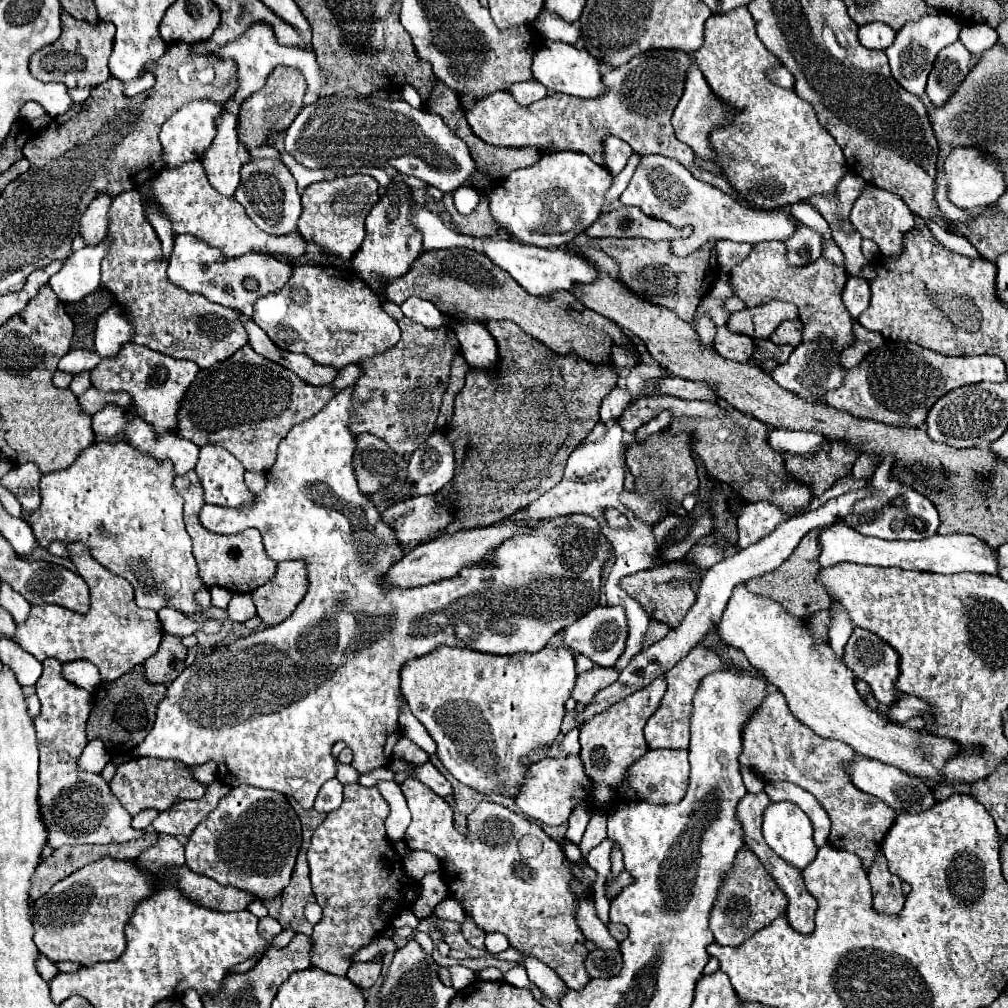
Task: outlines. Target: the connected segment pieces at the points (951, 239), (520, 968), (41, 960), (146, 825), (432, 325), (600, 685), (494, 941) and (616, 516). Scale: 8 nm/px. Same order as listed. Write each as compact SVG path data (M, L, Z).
M932 221L926 222L926 225L934 235L934 238L948 249L973 259L979 257L979 253L966 238L950 233Z
M523 965L514 966L511 971L504 973L503 980L506 983L518 987L518 988L527 988L530 989L531 992L537 993L538 995L534 995L535 999L540 1003L542 999L541 991L529 980L526 969Z
M40 953L38 959L36 959L36 969L38 969L38 973L40 973L40 977L42 977L44 981L50 981L50 979L58 973L56 965L54 965L50 959L46 959L42 953Z
M144 809L132 819L132 827L134 829L150 829L150 823L156 819L156 815L158 815L156 809Z
M410 297L400 307L402 307L406 317L410 317L416 323L422 323L428 329L436 329L436 327L442 327L446 323L446 317L436 309L434 303L426 301L426 299Z
M594 667L582 675L578 675L574 691L572 691L572 699L576 703L588 705L592 701L592 697L596 695L596 691L608 687L610 683L614 683L618 679L618 671L614 667Z
M488 933L485 937L485 947L491 954L500 953L510 947L508 940L501 933Z
M606 511L606 523L612 527L612 529L626 529L628 527L628 519L620 513L620 511Z

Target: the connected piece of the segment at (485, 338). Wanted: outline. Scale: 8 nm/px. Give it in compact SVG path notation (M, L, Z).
M460 319L454 327L454 333L460 343L460 353L470 367L478 369L498 367L496 341L480 323L470 323L468 319Z

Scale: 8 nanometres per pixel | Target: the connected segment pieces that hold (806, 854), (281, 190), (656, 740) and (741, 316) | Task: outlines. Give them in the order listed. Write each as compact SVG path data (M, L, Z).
M790 801L770 803L762 815L766 843L790 865L804 869L816 857L812 823L798 805Z
M250 157L248 163L240 169L240 185L234 191L234 199L246 209L250 219L270 235L288 235L296 231L298 215L302 213L300 195L290 171L276 159L258 159Z
M698 643L696 647L690 649L690 653L680 659L680 663L676 667L672 667L664 677L666 677L666 693L658 705L658 709L654 711L654 715L648 719L646 727L644 727L644 735L646 735L646 743L650 749L688 749L690 743L690 715L692 715L692 699L694 693L698 689L698 683L714 673L714 671L738 671L738 667L732 661L722 659L720 655L716 655L714 651L706 649L702 643Z
M770 301L764 305L734 311L726 327L732 333L742 333L752 339L770 339L776 327L786 319L798 319L798 307L784 301Z

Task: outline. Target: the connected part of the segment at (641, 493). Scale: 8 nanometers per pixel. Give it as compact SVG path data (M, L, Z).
M662 429L654 435L648 435L646 439L634 439L626 447L626 465L630 473L636 479L636 493L622 493L622 503L630 507L640 519L648 523L658 523L660 515L668 515L660 503L662 499L672 499L680 503L684 495L694 493L698 489L698 471L696 463L690 455L690 439L686 435L670 435L670 431Z

